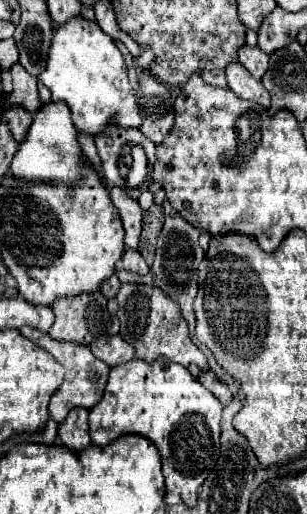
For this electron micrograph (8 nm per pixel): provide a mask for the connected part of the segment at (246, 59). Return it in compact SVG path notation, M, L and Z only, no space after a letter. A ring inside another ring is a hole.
M243 46L239 48L239 62L251 72L253 78L261 80L263 74L267 72L267 66L269 66L269 56L263 54L259 48L249 48L249 46Z

